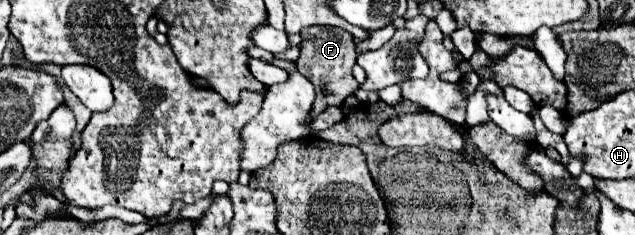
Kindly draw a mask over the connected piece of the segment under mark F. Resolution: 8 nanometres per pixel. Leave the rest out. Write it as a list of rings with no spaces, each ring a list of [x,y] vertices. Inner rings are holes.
[[[308,26],[300,32],[302,44],[300,44],[300,60],[298,72],[304,74],[310,82],[314,82],[316,88],[316,100],[312,106],[312,118],[322,112],[326,106],[340,106],[346,96],[354,94],[360,84],[352,76],[352,66],[356,64],[356,44],[350,32],[342,28],[322,28],[322,26]]]

